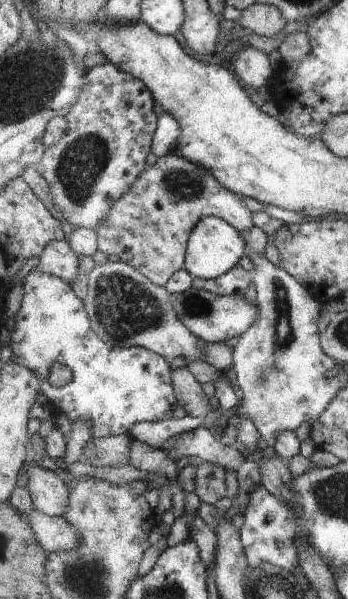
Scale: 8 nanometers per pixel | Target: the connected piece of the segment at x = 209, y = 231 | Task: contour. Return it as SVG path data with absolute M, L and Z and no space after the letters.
M210 216L200 219L192 231L190 241L187 242L186 264L183 269L194 278L213 280L236 267L238 261L244 257L244 251L244 239L236 228L219 217Z

